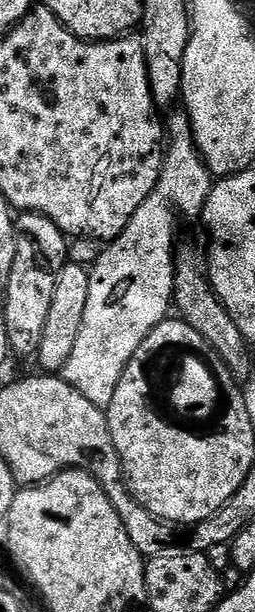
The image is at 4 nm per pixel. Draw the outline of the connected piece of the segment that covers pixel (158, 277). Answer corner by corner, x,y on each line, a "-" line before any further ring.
174,109
169,112
168,150
162,161
162,172
156,189
136,213
128,221
124,233
120,237
109,240
106,247
98,255
94,267
89,268
90,284
88,285
88,305
84,309
84,325
80,325
80,337
76,337
76,346
72,349
72,357
68,357
68,365
60,373
60,378
72,389
84,393
92,405
105,409
116,393
116,384
124,377
124,369
128,361
132,361
132,353
140,349
144,337
156,329
168,318
174,302
174,257
176,242
174,234
178,231
178,214
201,216
204,205
215,185
206,162
198,153
194,143
194,130
190,127
190,118
185,110

